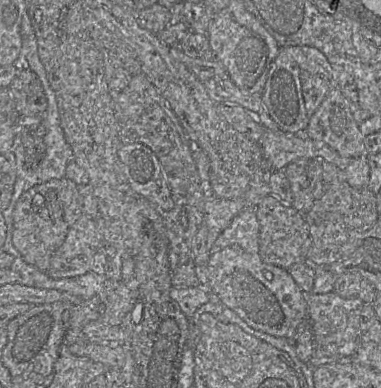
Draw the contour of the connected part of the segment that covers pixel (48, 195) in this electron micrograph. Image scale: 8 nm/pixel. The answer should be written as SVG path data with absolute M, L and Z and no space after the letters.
M51 179L22 193L13 212L12 241L22 259L43 272L50 267L50 260L63 243L79 211L77 185L70 179Z

